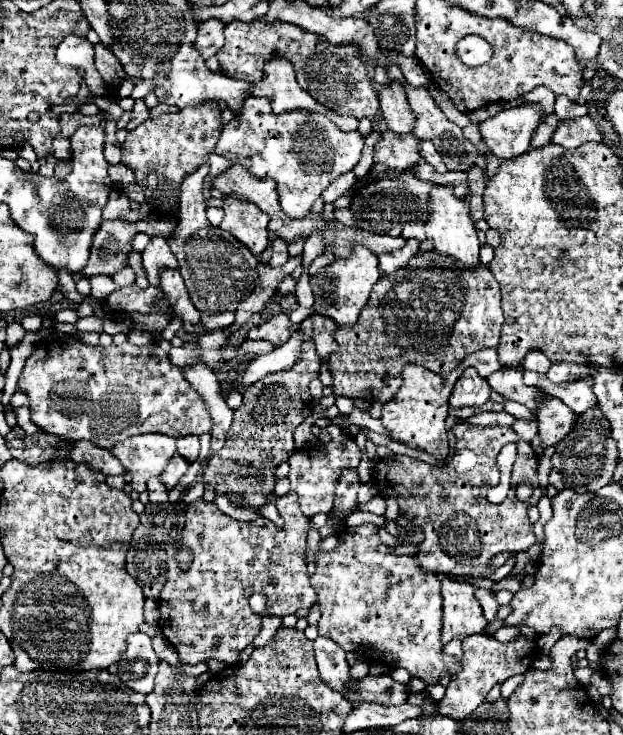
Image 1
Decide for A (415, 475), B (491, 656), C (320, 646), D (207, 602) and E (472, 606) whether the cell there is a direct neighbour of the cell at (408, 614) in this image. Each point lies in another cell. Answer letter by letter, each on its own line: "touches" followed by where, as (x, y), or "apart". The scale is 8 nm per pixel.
A: touches (423, 569)
B: touches (459, 669)
C: touches (335, 642)
D: touches (314, 589)
E: touches (442, 611)

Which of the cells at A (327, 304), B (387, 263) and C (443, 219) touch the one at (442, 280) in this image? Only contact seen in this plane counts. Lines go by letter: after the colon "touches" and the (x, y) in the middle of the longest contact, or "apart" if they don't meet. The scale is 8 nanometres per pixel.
A: touches (363, 307)
B: touches (403, 267)
C: touches (456, 260)

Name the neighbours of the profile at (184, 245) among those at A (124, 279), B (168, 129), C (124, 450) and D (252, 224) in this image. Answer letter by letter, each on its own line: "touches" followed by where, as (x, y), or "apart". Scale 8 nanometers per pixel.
A: apart
B: touches (190, 174)
C: apart
D: touches (239, 241)

